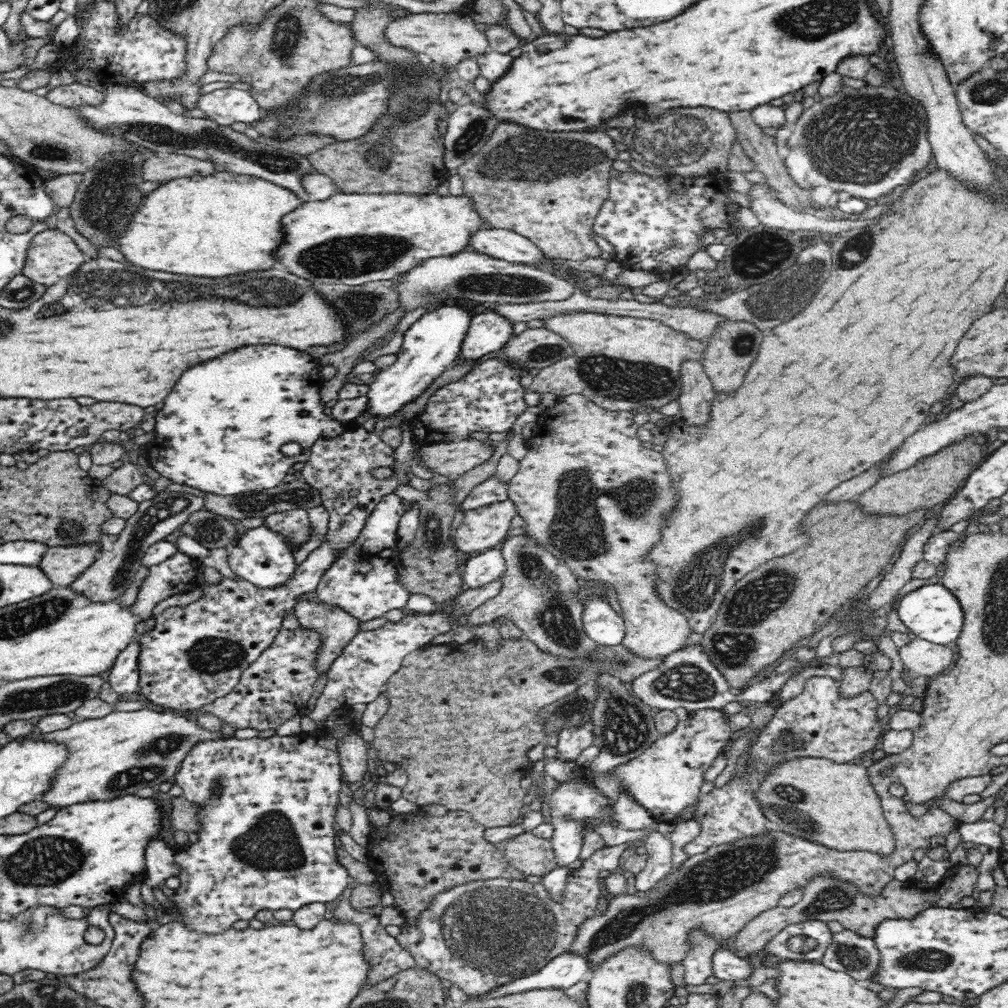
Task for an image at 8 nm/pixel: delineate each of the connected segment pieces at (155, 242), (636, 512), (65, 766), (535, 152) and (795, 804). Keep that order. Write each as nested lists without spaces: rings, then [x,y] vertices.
[[[213,172],[206,176],[194,175],[191,177],[182,177],[176,180],[171,180],[162,184],[142,196],[142,204],[136,206],[138,210],[132,212],[134,216],[128,218],[130,224],[125,227],[125,230],[115,239],[119,245],[119,252],[122,253],[124,259],[136,266],[142,266],[146,270],[162,270],[162,272],[172,272],[172,274],[188,274],[188,276],[206,276],[206,278],[220,278],[220,276],[228,276],[228,274],[242,274],[242,272],[250,272],[250,270],[268,270],[274,266],[274,258],[272,258],[272,250],[280,244],[282,240],[282,232],[280,232],[280,220],[284,214],[292,212],[296,207],[303,202],[288,189],[284,189],[272,182],[264,179],[245,177],[244,175],[236,175],[226,172]]]
[[[569,394],[561,397],[554,405],[554,408],[542,410],[538,419],[537,427],[533,435],[527,440],[527,453],[519,462],[518,472],[509,482],[507,491],[511,502],[516,506],[517,514],[525,520],[526,534],[529,537],[535,537],[535,542],[549,550],[551,554],[563,560],[577,578],[594,578],[594,580],[602,580],[608,582],[616,588],[618,592],[618,602],[622,607],[623,621],[625,622],[625,637],[622,645],[626,651],[636,654],[636,657],[644,659],[660,659],[675,653],[687,646],[687,640],[691,630],[688,621],[683,614],[678,613],[674,609],[670,609],[668,605],[662,603],[658,598],[656,590],[654,590],[654,564],[648,558],[642,558],[644,554],[648,554],[648,550],[660,540],[660,524],[664,524],[664,514],[676,504],[676,496],[674,496],[674,488],[670,486],[670,475],[666,468],[666,461],[659,452],[644,448],[642,441],[636,437],[636,430],[640,428],[635,421],[636,412],[626,410],[606,410],[604,407],[598,406],[595,402],[588,400],[581,394]]]
[[[161,710],[112,711],[104,718],[75,721],[69,728],[56,732],[31,734],[28,740],[33,742],[52,742],[66,746],[68,756],[60,762],[59,768],[48,787],[48,794],[40,794],[39,800],[44,800],[52,808],[62,808],[70,805],[92,801],[111,801],[126,795],[135,794],[140,788],[158,788],[164,782],[173,782],[177,771],[181,768],[182,758],[202,740],[219,740],[234,736],[234,730],[224,728],[217,734],[198,728],[195,719],[186,713]]]
[[[500,121],[496,130],[492,131],[490,138],[486,144],[477,152],[472,155],[462,166],[459,166],[458,175],[462,179],[463,192],[462,195],[470,197],[470,203],[476,211],[484,219],[485,225],[488,228],[512,230],[515,234],[520,234],[524,238],[528,238],[543,253],[546,259],[562,259],[571,261],[586,261],[587,259],[595,259],[600,257],[602,250],[594,241],[594,221],[597,214],[600,212],[601,206],[604,201],[609,197],[609,182],[611,181],[612,174],[610,171],[613,168],[612,164],[618,159],[618,149],[616,149],[616,138],[612,140],[610,136],[602,134],[602,132],[560,132],[560,134],[536,134],[536,130],[528,130],[524,126],[516,126],[516,123],[508,123]]]
[[[792,758],[768,763],[766,767],[754,798],[771,826],[840,852],[858,850],[890,855],[894,851],[894,833],[882,814],[880,797],[869,782],[867,764]]]

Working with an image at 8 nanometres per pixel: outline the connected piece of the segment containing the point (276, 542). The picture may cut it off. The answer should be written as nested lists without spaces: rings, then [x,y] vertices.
[[[265,524],[247,529],[236,542],[236,546],[228,554],[229,567],[239,576],[260,587],[275,589],[284,586],[292,578],[297,569],[295,544],[281,532],[268,528]]]

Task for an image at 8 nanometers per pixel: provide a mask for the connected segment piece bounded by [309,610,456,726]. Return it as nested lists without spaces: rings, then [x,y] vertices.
[[[443,610],[425,614],[406,613],[399,622],[386,621],[382,627],[375,630],[359,630],[346,645],[343,653],[331,664],[326,685],[316,700],[310,719],[321,726],[333,711],[358,702],[368,705],[368,702],[376,700],[376,696],[384,692],[388,679],[401,667],[404,657],[417,648],[427,646],[435,636],[448,632],[455,621]]]

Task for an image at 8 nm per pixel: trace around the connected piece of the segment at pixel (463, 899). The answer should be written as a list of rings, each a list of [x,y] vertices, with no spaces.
[[[626,840],[620,844],[610,844],[594,852],[578,869],[570,870],[564,897],[553,902],[541,883],[530,883],[524,880],[492,878],[474,880],[452,886],[444,892],[434,894],[426,910],[418,914],[416,920],[407,920],[400,924],[396,941],[415,958],[417,966],[434,973],[439,978],[450,980],[467,995],[482,996],[488,990],[496,989],[514,978],[528,976],[538,972],[547,962],[558,955],[566,953],[576,936],[576,930],[584,918],[590,918],[598,910],[602,894],[600,873],[618,871],[618,863],[628,854],[635,840]]]

